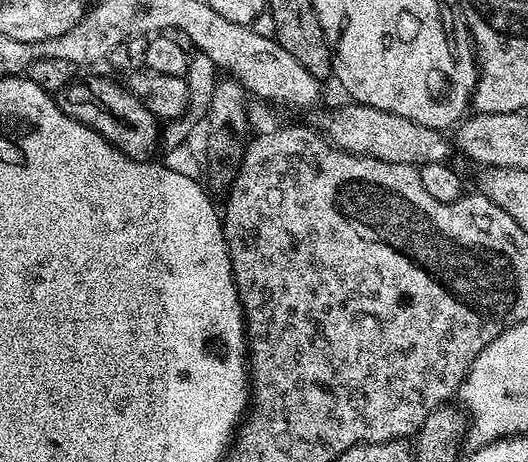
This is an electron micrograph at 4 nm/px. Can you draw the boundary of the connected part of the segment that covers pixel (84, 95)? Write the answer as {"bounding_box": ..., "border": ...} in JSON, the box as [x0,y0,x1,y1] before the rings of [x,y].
{"bounding_box":[57,75,160,160],"border":[[[90,75],[87,79],[82,77],[75,78],[74,82],[60,92],[57,96],[58,108],[64,113],[68,113],[68,117],[72,117],[76,121],[80,121],[84,125],[88,125],[92,129],[96,129],[96,133],[100,133],[100,137],[112,144],[116,149],[120,149],[120,153],[124,153],[133,159],[149,160],[150,155],[158,147],[158,127],[160,121],[142,104],[138,98],[130,91],[129,86],[113,83],[110,79],[105,79],[102,75]]]}

